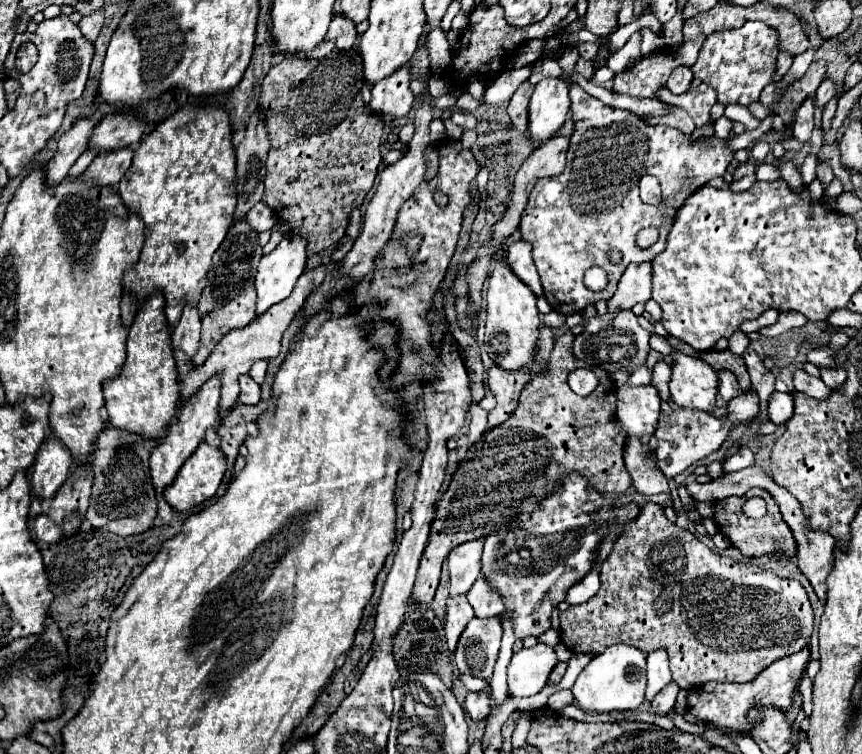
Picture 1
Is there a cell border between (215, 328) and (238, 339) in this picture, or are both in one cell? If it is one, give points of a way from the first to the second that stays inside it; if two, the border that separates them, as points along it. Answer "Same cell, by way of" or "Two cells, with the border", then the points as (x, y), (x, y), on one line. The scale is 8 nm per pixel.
Two cells, with the border (193, 366), (199, 367), (203, 365), (214, 350), (214, 347), (228, 331), (246, 327), (257, 317), (257, 314)

